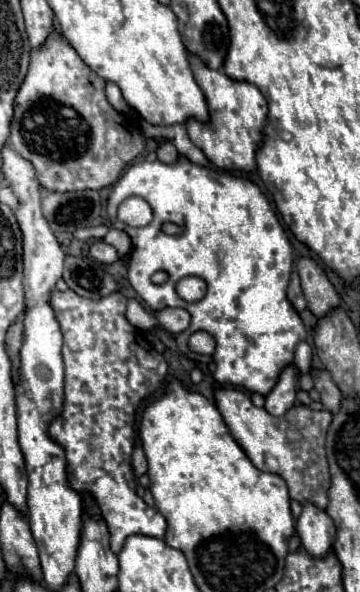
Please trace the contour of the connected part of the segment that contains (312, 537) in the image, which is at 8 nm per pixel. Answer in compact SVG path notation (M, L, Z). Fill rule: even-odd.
M305 503L303 513L297 519L297 535L301 539L301 547L311 557L325 557L335 541L335 525L325 511Z

